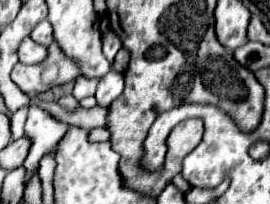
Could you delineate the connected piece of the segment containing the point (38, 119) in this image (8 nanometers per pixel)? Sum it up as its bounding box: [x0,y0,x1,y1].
[25,105,69,181]

